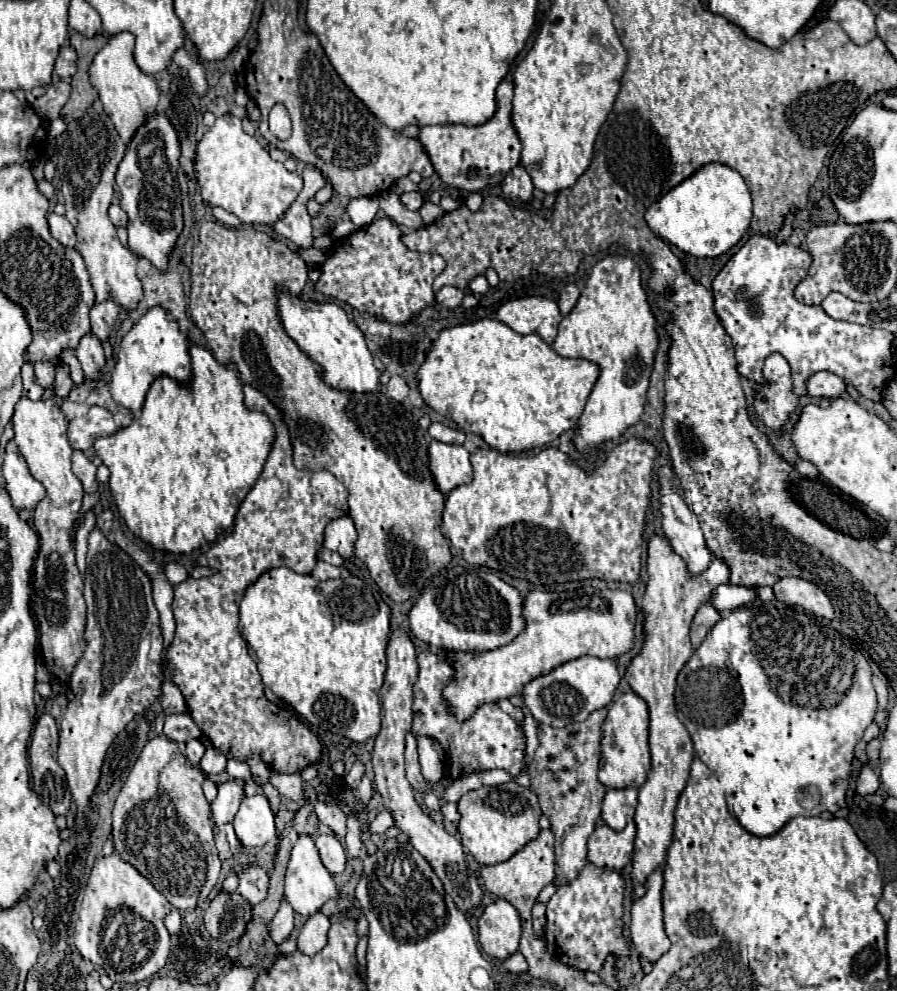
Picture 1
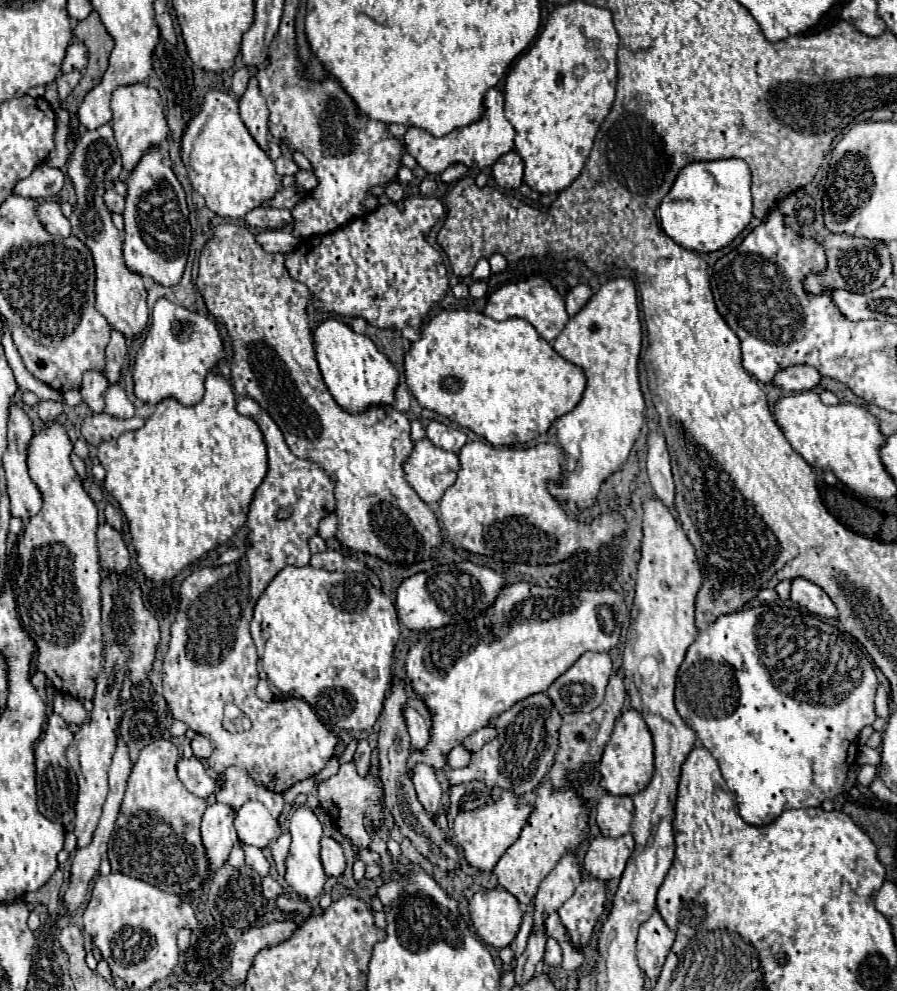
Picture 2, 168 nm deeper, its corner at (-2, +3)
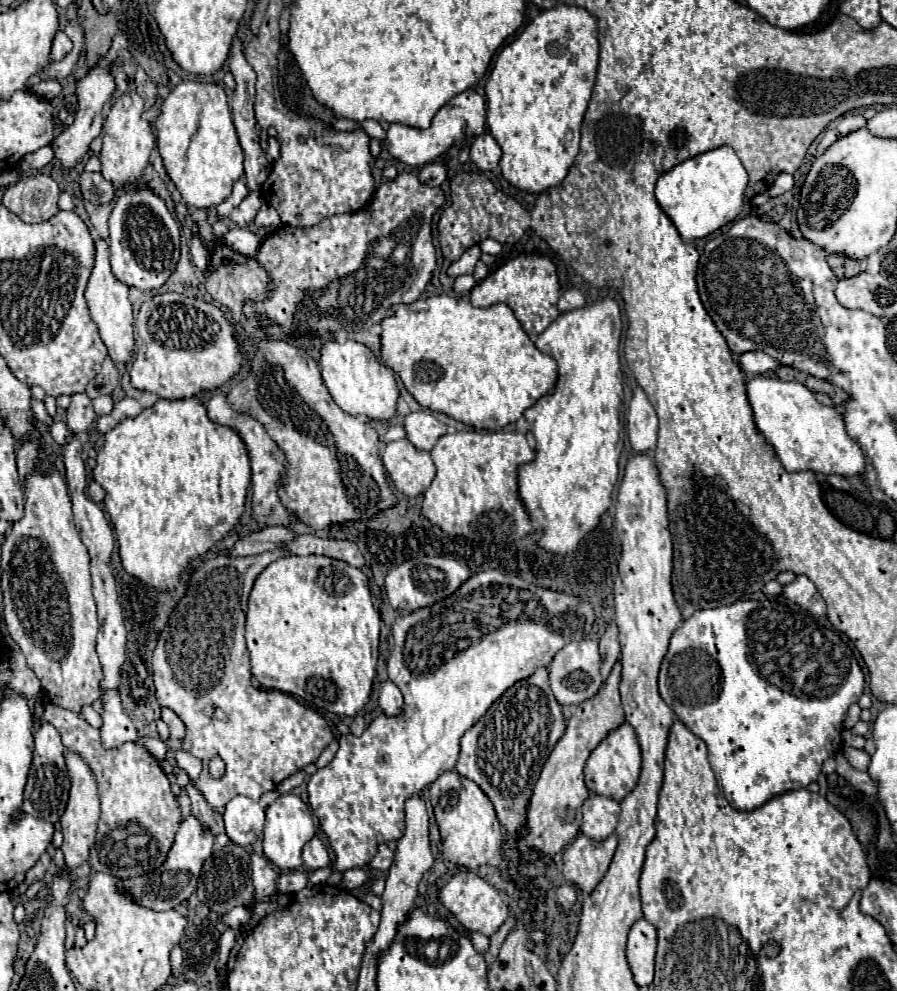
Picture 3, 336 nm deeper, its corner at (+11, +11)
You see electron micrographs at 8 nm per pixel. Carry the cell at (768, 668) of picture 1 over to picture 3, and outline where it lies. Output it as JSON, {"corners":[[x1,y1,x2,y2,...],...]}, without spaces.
{"corners":[[739,600,732,605,716,607,716,609,704,609,696,611,690,619,686,619,672,635,670,649,662,661,660,667,660,695,666,701,666,705,676,713,676,717,696,735,700,737,708,747,708,759,712,765,712,771,716,775,718,785,724,791,724,797,728,803,738,811,754,811,766,801,770,801,776,795,782,795,786,791,806,789,812,781,818,779,822,771,822,763,842,751,842,723,850,709,850,705,858,703,862,691,864,691,864,673,854,659,848,643,842,639,840,633,836,633,830,627,824,627,816,623,810,615,802,613,800,609,794,609,790,605,778,603,778,601]]}

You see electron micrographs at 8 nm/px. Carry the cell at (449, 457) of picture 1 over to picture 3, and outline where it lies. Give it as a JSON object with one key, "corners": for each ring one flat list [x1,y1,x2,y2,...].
{"corners":[[398,439,384,445,382,463,392,485,408,495,422,495,436,475,436,467,428,451,416,449,408,439]]}

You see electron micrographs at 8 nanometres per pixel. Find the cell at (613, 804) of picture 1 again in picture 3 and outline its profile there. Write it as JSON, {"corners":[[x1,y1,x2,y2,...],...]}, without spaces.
{"corners":[[592,793,582,805,582,833,594,841,602,841,604,837,612,835,618,825,620,803]]}

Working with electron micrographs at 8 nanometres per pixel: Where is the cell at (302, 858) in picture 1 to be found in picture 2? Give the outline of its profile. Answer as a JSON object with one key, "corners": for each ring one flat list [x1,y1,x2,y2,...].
{"corners":[[303,805,291,815,289,835,291,835,291,847,289,847,289,853,285,857,285,881,299,897,313,901,323,893,323,885,327,881,327,875,325,875,321,859,319,859,319,841,323,835,321,823,309,807]]}

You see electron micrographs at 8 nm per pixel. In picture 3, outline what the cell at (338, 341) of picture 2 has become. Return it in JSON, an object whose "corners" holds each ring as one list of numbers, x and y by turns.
{"corners":[[336,339,322,343,320,347,320,373,322,381,334,399,334,403,354,415,354,417,368,417,368,419,390,419,396,411,398,399,398,385,394,379,392,369,380,365,378,357,364,345,352,339,338,343]]}

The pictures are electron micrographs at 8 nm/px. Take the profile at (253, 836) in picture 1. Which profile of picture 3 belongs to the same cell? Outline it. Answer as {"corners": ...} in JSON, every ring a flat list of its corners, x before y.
{"corners":[[236,795,226,803,224,823,230,841,248,849,262,837,264,809,250,797]]}

